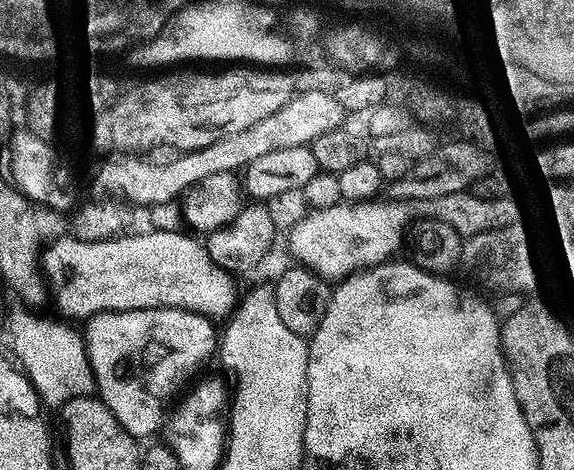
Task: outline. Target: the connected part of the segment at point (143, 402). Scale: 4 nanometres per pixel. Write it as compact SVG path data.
M122 309L120 312L96 313L94 317L88 318L84 322L85 353L89 357L89 366L93 369L96 392L99 394L100 400L104 401L109 410L113 412L115 419L119 419L121 426L135 439L142 439L141 437L151 436L160 425L162 428L163 422L166 420L167 409L165 413L165 404L170 404L174 400L169 391L171 391L171 381L173 381L171 375L175 373L175 365L173 365L173 369L171 369L171 365L157 365L155 369L147 371L141 379L131 381L131 383L121 379L119 373L121 373L121 367L123 367L123 359L127 357L127 353L131 349L129 323L143 323L147 327L145 333L155 333L163 341L169 341L175 349L181 349L181 347L189 349L189 353L187 353L189 359L202 357L205 361L212 358L212 353L216 354L218 352L219 333L218 330L213 330L214 322L210 318L197 319L196 312L191 315L179 315L179 309L155 309L155 315L135 315L135 309Z

